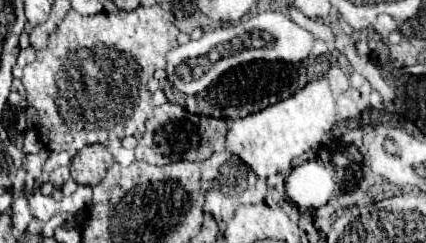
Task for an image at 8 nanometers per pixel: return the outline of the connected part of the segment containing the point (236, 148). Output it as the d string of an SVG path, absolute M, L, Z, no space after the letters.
M322 77L260 113L228 122L226 149L238 155L260 179L266 179L272 173L290 173L292 161L310 149L317 156L325 142L323 137L329 137L336 123L336 101L328 79Z

